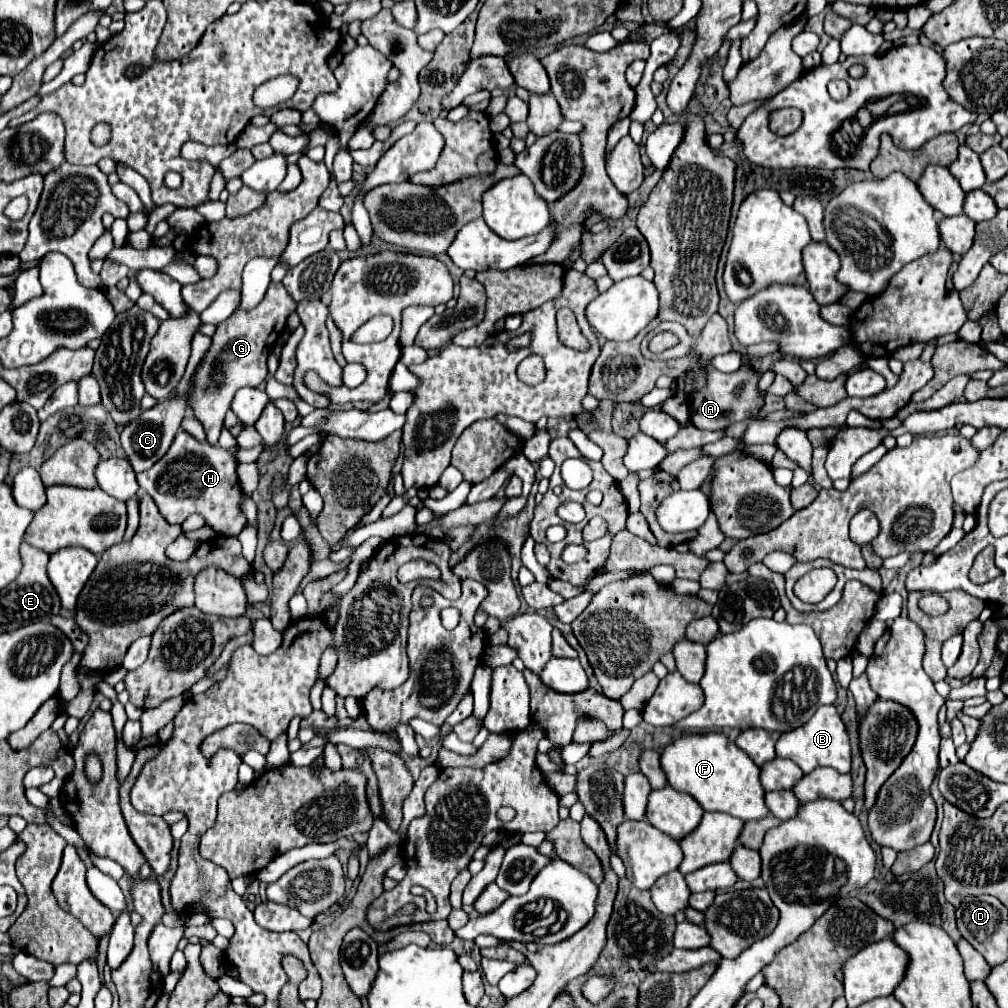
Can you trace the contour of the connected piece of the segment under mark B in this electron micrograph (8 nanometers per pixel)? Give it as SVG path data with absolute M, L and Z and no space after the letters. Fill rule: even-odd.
M820 706L804 726L784 732L776 742L776 756L796 762L802 772L810 772L818 766L830 766L838 772L850 772L850 740L836 708Z

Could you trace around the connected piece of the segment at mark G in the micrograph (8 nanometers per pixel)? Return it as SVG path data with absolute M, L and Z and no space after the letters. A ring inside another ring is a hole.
M270 282L262 302L256 308L236 310L228 320L216 326L216 332L212 334L212 344L206 350L200 364L196 366L194 384L186 400L194 418L202 422L208 444L218 444L218 436L224 424L224 414L230 410L234 394L244 386L256 388L266 380L268 376L266 358L270 346L276 342L282 328L286 328L286 320L294 310L296 302L286 292L286 288L280 282Z

